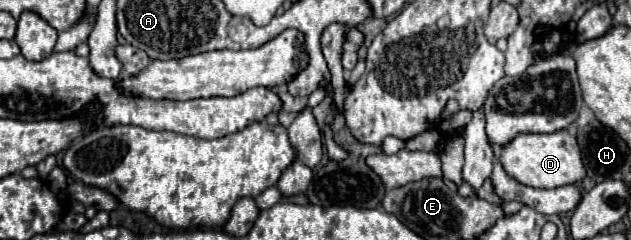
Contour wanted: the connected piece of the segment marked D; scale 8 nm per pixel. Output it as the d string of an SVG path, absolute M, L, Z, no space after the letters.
M559 130L553 134L519 134L507 146L503 146L499 160L507 174L511 174L517 182L533 188L559 188L581 182L587 176L581 148L569 130Z

